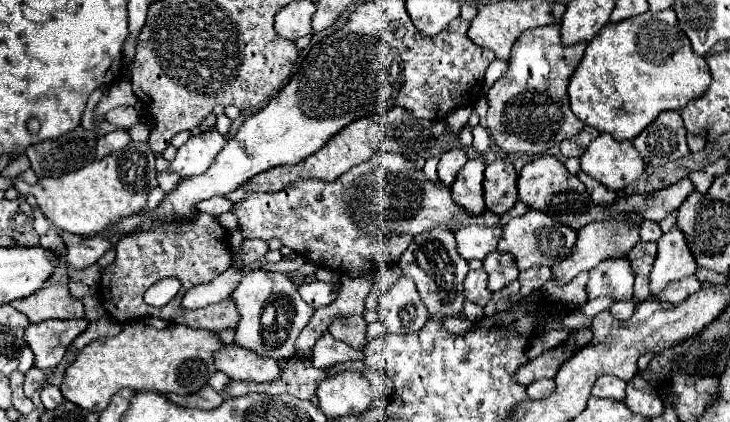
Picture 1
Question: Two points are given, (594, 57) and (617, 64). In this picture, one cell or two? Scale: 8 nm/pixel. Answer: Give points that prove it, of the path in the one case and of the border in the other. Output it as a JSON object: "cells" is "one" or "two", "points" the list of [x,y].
{"cells":"one","points":[[601,49]]}

